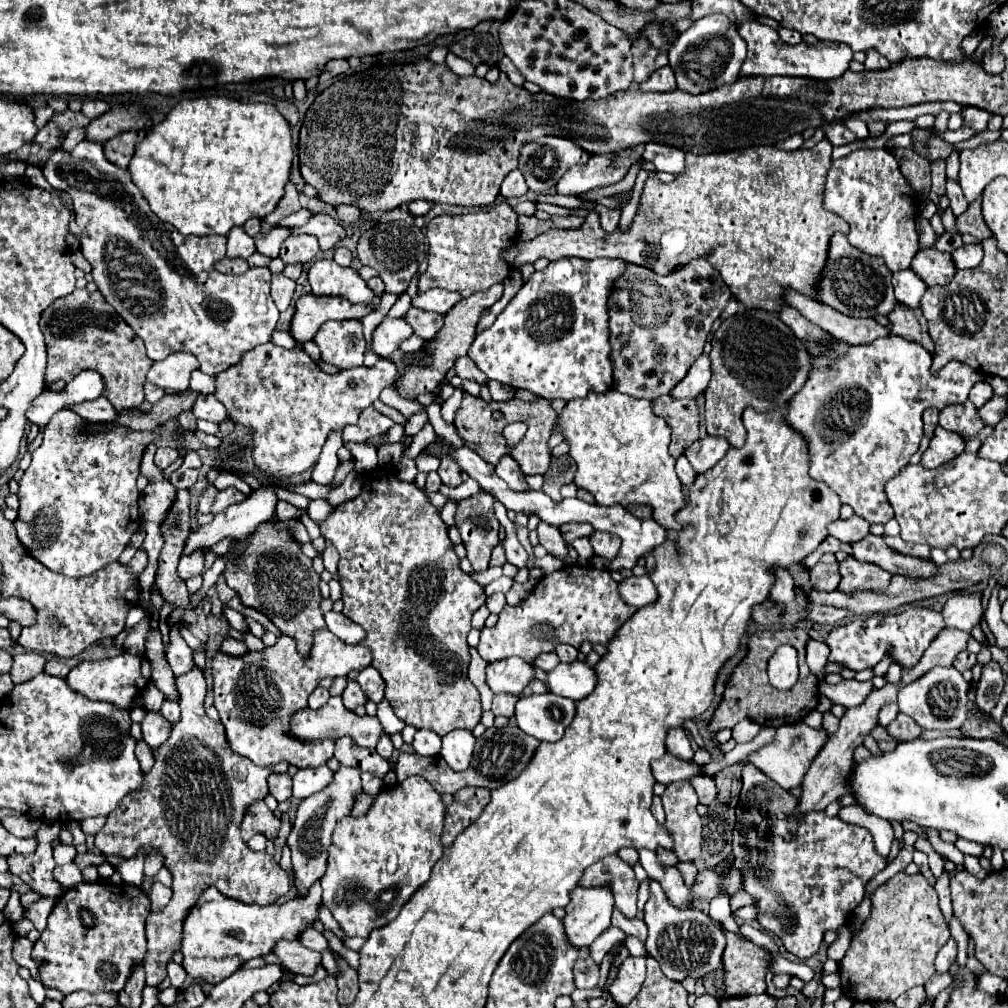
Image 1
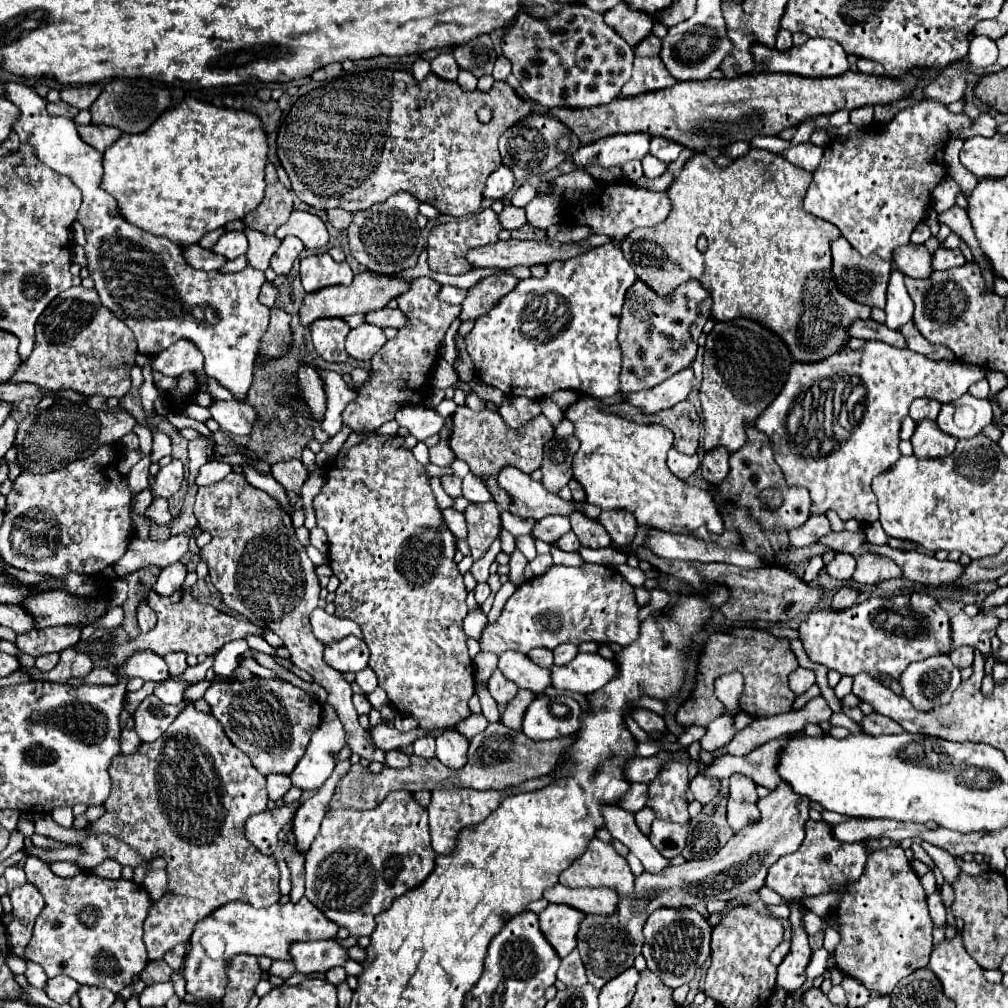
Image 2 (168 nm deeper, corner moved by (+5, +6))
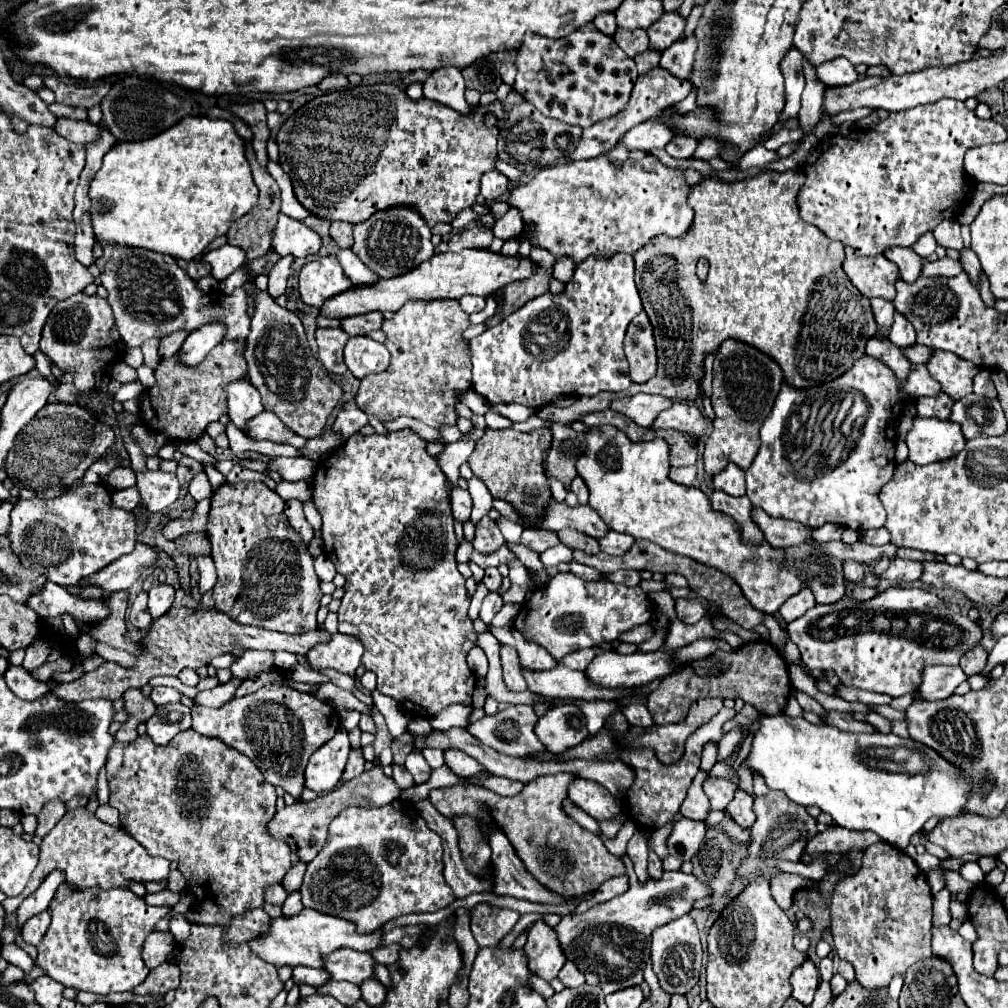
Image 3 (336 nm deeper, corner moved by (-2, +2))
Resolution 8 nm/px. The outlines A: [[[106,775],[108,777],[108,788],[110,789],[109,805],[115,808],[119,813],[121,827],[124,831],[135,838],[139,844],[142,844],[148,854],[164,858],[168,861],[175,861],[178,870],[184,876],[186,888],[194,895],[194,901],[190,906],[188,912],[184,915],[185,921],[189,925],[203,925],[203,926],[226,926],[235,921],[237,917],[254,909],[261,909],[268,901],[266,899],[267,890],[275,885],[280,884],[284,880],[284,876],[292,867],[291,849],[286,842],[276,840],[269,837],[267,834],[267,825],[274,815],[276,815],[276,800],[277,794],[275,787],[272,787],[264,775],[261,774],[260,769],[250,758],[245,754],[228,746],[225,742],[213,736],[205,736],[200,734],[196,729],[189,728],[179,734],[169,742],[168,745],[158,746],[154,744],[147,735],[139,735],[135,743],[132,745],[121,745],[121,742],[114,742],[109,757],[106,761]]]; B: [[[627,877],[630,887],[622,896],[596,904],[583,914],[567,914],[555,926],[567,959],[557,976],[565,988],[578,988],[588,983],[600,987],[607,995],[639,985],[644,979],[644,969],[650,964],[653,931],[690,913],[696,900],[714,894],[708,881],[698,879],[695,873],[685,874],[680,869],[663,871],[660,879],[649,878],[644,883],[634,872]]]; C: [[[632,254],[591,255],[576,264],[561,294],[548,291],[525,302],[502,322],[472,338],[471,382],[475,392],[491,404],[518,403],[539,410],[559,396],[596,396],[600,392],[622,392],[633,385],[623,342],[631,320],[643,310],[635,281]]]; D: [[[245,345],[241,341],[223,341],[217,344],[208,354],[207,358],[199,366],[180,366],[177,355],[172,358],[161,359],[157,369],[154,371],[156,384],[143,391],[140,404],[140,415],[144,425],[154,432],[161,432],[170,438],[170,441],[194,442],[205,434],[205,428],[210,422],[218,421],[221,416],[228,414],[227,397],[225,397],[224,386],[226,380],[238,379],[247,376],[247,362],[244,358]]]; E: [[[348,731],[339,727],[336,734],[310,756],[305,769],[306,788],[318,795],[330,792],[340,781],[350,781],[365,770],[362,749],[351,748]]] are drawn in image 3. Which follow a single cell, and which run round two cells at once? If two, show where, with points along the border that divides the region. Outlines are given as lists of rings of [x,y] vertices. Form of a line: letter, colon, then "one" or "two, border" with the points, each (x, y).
A: one
B: two, border (567, 961), (570, 960), (583, 973), (586, 982)
C: one
D: one
E: two, border (351, 748), (341, 773), (341, 780)

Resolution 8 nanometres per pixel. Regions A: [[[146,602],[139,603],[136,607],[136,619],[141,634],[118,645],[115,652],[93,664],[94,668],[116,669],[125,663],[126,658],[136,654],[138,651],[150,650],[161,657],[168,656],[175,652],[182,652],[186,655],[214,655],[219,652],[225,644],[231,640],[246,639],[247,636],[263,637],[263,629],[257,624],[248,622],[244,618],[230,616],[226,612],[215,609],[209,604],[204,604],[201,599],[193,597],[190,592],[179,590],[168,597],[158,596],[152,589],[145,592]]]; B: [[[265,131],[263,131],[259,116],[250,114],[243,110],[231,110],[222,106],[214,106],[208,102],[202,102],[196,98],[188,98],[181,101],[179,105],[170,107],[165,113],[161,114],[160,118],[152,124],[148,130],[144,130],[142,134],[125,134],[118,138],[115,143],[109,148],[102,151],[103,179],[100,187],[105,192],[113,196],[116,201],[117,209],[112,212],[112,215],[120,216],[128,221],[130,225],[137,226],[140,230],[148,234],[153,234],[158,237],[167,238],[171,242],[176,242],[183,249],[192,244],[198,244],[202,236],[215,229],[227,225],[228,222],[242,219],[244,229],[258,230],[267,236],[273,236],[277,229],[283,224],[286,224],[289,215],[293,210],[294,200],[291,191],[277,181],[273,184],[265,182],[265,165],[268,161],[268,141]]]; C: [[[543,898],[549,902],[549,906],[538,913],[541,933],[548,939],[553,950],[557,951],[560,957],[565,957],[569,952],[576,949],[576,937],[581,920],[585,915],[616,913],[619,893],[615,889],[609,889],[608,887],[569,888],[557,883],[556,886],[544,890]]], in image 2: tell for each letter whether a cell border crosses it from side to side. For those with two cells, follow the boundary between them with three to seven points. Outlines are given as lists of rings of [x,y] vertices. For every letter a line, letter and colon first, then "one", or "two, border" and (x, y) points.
A: two, border (145, 603), (153, 611), (156, 620), (153, 627), (141, 633)
B: two, border (267, 184), (264, 187), (264, 193), (260, 202), (251, 212), (246, 213), (241, 218)
C: two, border (549, 904), (571, 905), (586, 913)

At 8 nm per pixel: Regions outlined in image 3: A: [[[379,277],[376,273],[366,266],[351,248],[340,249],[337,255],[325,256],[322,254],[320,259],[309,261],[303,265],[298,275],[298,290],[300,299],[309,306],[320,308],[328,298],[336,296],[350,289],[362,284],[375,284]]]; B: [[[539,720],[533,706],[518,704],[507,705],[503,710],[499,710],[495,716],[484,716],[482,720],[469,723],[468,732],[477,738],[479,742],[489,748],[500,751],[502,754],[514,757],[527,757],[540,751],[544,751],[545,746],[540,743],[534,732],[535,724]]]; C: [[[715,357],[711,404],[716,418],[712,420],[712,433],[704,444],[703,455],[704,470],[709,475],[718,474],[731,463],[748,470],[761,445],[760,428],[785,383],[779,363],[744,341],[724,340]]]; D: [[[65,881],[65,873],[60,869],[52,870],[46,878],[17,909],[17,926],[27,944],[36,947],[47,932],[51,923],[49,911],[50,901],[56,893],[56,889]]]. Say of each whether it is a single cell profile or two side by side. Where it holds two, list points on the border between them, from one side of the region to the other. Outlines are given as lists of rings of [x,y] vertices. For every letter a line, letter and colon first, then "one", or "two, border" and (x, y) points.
A: two, border (337, 255), (336, 258), (342, 272), (353, 286)
B: one
C: one
D: two, border (48, 910), (44, 909), (32, 915), (21, 926), (21, 929)

